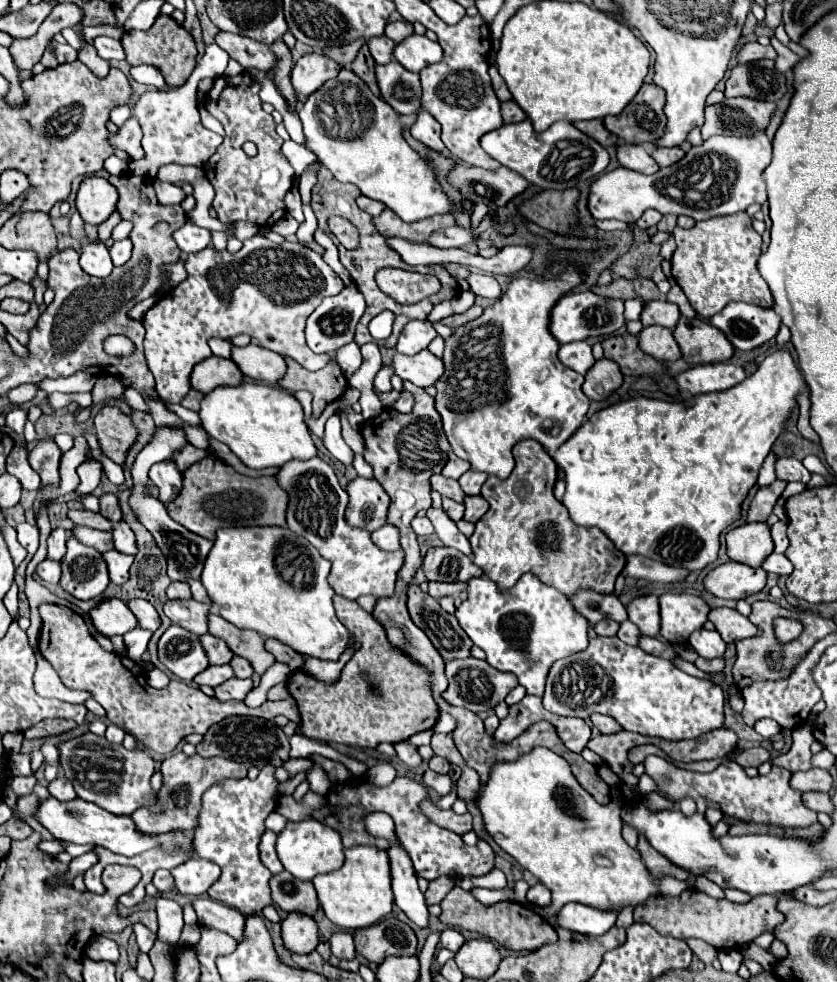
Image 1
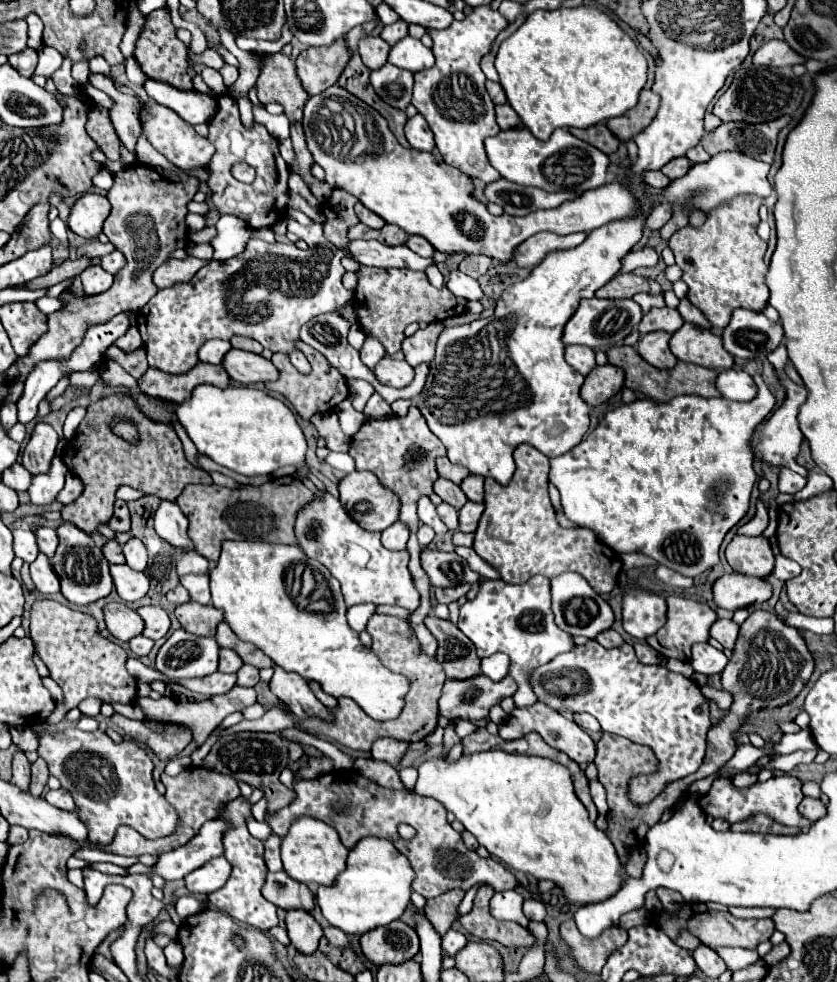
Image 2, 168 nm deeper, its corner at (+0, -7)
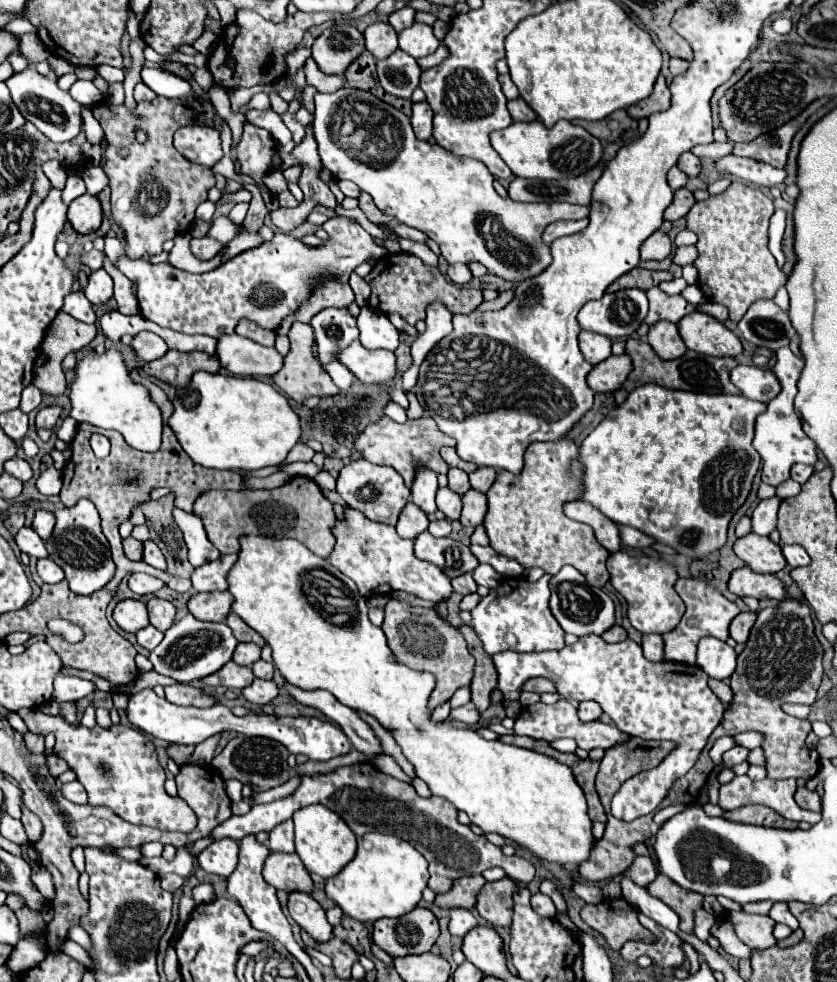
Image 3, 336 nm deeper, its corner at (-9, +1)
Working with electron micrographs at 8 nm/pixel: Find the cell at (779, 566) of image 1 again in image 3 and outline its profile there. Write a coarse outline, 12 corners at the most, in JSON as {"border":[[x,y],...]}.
{"border":[[782,545],[790,567],[804,567],[810,555],[800,545]]}

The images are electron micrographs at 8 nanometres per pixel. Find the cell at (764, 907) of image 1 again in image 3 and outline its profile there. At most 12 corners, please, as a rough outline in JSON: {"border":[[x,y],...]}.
{"border":[[724,911],[734,933],[752,949],[776,945],[768,915]]}

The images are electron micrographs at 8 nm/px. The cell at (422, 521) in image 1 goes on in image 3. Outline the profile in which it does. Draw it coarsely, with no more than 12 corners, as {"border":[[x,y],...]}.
{"border":[[434,519],[428,531],[434,537],[446,537],[450,533],[448,519]]}

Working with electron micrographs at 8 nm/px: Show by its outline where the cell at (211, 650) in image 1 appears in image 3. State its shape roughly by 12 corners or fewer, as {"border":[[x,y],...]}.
{"border":[[238,643],[234,663],[252,665],[260,659],[260,647]]}

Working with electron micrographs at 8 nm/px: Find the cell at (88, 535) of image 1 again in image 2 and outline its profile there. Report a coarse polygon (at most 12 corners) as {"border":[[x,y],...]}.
{"border":[[107,541],[103,555],[109,563],[125,563],[123,547]]}

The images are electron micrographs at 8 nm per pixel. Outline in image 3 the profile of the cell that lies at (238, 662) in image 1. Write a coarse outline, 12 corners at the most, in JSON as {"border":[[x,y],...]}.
{"border":[[264,659],[252,665],[254,677],[272,679],[274,665]]}

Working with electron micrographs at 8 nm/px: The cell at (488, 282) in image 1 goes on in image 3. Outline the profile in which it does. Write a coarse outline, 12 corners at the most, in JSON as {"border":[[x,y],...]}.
{"border":[[450,265],[448,277],[458,285],[472,281],[468,265]]}

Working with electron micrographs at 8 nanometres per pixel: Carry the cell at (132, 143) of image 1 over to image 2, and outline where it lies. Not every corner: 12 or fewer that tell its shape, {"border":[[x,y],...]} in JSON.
{"border":[[91,75],[91,85],[113,99],[111,123],[133,153],[141,121],[137,107],[145,103],[137,95],[119,93],[113,81]]}

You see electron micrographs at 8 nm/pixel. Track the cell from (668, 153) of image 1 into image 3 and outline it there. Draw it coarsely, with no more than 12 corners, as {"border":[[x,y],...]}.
{"border":[[692,153],[678,159],[678,169],[688,177],[700,173],[700,159]]}

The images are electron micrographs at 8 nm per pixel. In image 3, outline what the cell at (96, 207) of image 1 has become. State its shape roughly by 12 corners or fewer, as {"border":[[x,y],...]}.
{"border":[[80,195],[68,207],[68,221],[78,233],[102,225],[102,203]]}

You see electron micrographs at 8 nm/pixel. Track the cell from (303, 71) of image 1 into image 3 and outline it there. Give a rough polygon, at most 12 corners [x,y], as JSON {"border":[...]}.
{"border":[[334,23],[312,45],[326,75],[342,75],[364,53],[354,25]]}

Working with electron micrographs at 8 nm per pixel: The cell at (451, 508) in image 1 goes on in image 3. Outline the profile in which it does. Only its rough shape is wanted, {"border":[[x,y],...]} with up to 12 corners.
{"border":[[440,489],[438,509],[448,519],[460,519],[462,503],[454,491]]}

